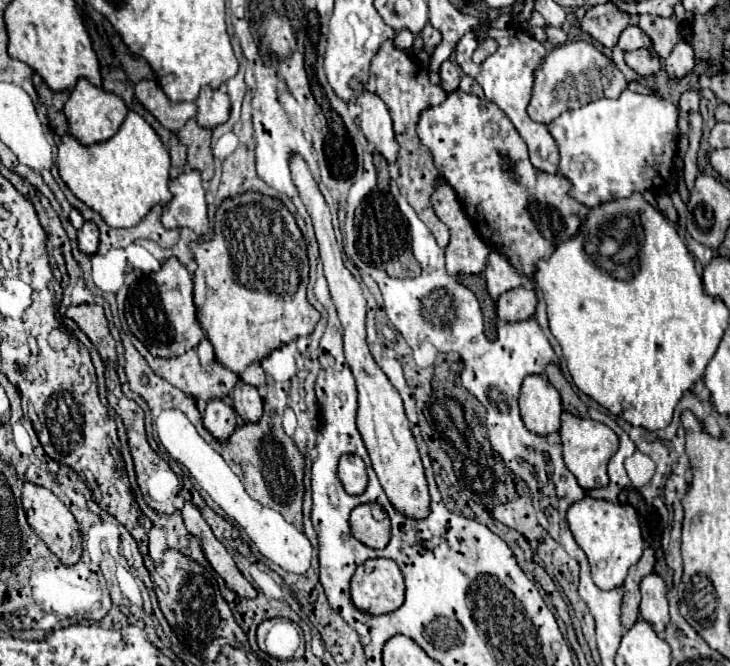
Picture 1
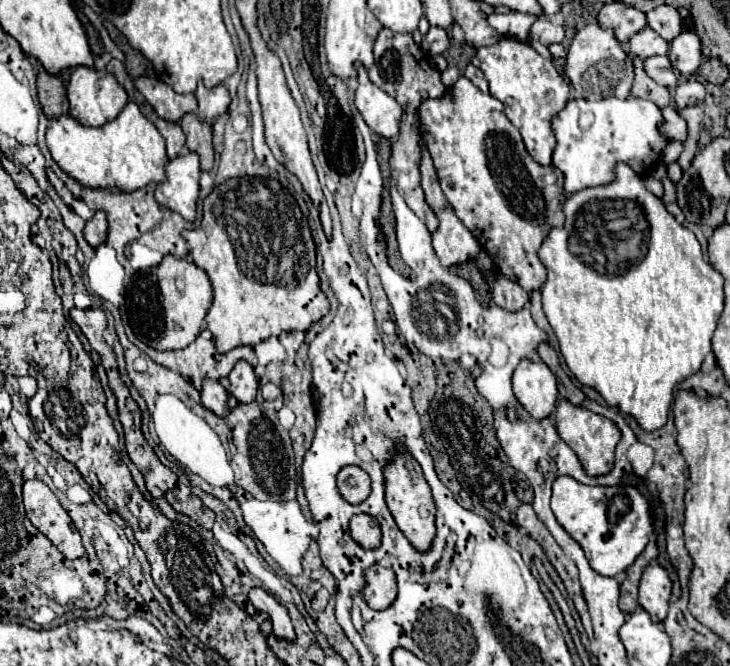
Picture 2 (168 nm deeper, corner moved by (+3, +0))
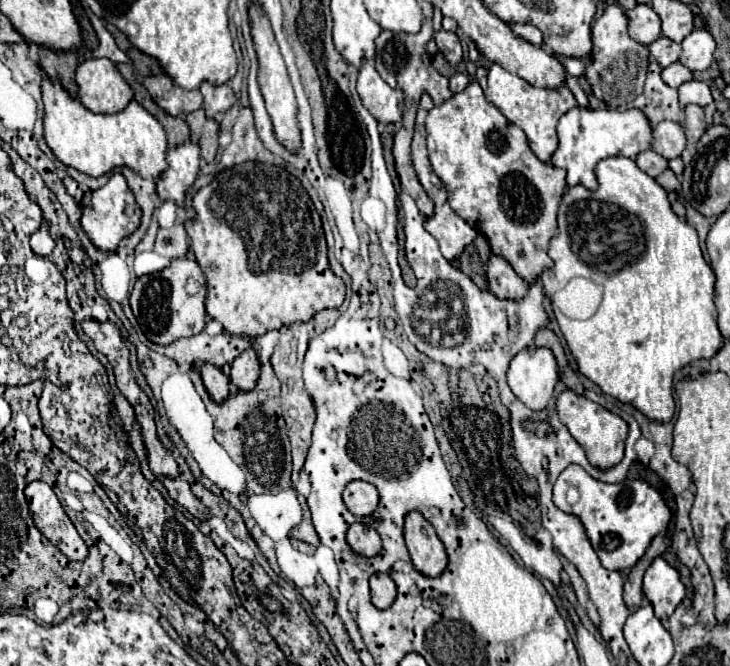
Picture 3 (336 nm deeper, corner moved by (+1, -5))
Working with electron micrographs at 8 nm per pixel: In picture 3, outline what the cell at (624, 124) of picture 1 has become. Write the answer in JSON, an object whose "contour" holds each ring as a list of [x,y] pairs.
{"contour":[[[575,106],[565,116],[561,116],[557,126],[557,136],[559,136],[559,148],[555,150],[551,164],[567,170],[567,186],[581,184],[587,190],[597,188],[595,166],[599,160],[609,156],[627,156],[635,160],[637,154],[649,150],[653,142],[651,122],[637,108],[619,112],[619,110],[607,110],[607,108]]]}

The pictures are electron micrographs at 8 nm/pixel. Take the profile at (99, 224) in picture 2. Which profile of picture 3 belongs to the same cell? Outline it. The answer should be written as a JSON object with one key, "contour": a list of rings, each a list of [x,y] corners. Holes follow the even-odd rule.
{"contour":[[[113,174],[103,188],[95,190],[91,202],[93,202],[93,208],[85,208],[83,210],[81,226],[83,226],[85,234],[89,236],[89,240],[95,244],[95,248],[111,252],[111,250],[117,248],[119,240],[123,240],[125,236],[133,234],[135,228],[139,226],[139,218],[137,218],[139,206],[133,202],[133,196],[131,196],[131,192],[127,188],[127,182],[125,182],[125,178],[121,174]],[[129,204],[135,208],[135,214],[133,216],[127,216],[125,214],[125,210],[127,210]]]}

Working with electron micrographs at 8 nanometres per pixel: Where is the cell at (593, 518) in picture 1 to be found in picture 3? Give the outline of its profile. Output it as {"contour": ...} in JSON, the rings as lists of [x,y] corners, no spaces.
{"contour":[[[567,466],[555,486],[553,486],[553,502],[565,514],[573,514],[581,520],[587,538],[597,552],[601,564],[607,570],[629,570],[637,564],[637,560],[645,554],[651,540],[659,534],[665,534],[667,524],[671,520],[669,506],[661,498],[661,494],[651,488],[643,480],[605,484],[593,480],[581,466]]]}

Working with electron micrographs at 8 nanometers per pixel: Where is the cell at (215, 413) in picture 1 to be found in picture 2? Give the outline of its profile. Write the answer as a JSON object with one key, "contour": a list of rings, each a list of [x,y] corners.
{"contour":[[[213,379],[203,381],[203,385],[201,385],[201,403],[219,417],[225,417],[231,411],[229,393],[225,391],[225,387],[219,381],[213,381]]]}

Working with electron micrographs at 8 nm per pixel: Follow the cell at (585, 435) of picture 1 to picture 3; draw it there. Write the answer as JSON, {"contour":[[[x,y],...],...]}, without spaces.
{"contour":[[[563,390],[557,396],[557,414],[559,414],[559,420],[571,432],[571,436],[585,450],[587,460],[595,468],[607,470],[607,468],[613,468],[613,466],[617,466],[621,462],[623,448],[625,448],[625,438],[627,438],[625,420],[621,420],[617,414],[605,410],[603,406],[587,400],[585,396],[577,396],[573,390]]]}

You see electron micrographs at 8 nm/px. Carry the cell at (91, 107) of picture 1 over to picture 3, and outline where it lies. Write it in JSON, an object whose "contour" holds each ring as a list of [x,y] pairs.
{"contour":[[[89,58],[77,66],[79,102],[95,114],[117,114],[131,100],[133,90],[107,58]]]}

